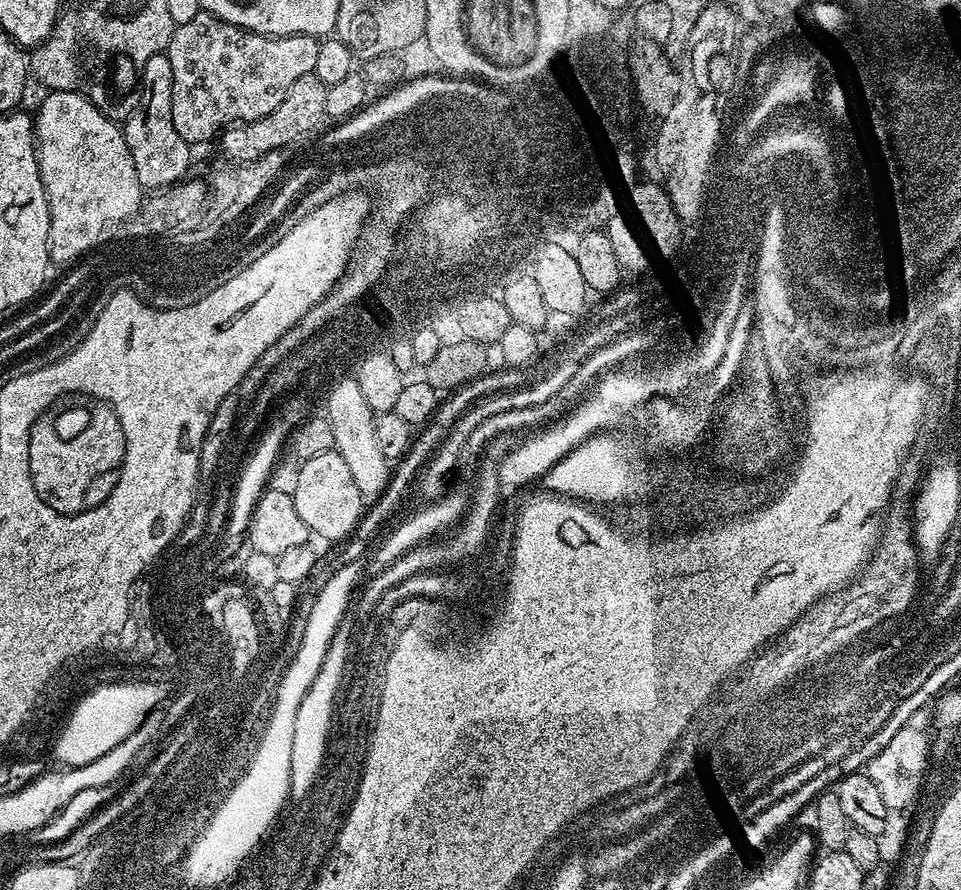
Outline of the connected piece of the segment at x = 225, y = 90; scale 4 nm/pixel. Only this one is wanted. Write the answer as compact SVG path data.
M199 15L190 17L185 24L175 25L166 49L170 58L170 70L174 70L174 130L178 130L178 134L182 134L182 138L190 146L200 146L219 137L222 129L229 124L266 118L266 114L270 114L281 104L286 90L290 90L290 86L294 86L298 78L313 75L321 43L315 36L302 34L263 36L228 24L217 16Z

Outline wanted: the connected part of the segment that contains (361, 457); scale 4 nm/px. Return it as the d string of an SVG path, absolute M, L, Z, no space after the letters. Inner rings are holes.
M355 378L340 380L329 390L326 418L330 422L330 430L334 430L334 451L342 454L346 466L350 466L350 474L354 474L354 483L358 485L361 497L379 496L390 479L390 461L378 446L373 410Z

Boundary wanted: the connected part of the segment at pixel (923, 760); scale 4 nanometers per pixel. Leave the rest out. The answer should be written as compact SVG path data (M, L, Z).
M928 708L914 710L910 718L906 718L906 726L890 738L888 745L878 754L874 754L872 761L866 765L866 775L878 791L882 793L882 802L886 802L889 810L906 808L914 800L921 799L921 788L924 776L928 772L930 729L932 727L933 713Z

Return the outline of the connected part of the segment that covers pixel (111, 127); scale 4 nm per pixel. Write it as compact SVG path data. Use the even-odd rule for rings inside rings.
M52 90L47 95L48 97L41 102L40 109L34 112L36 157L50 206L48 254L53 265L68 266L75 261L76 252L88 247L88 244L96 239L101 224L118 216L124 216L124 213L136 208L138 174L134 170L134 158L130 158L130 150L126 146L124 129L113 117L107 116L83 92Z

